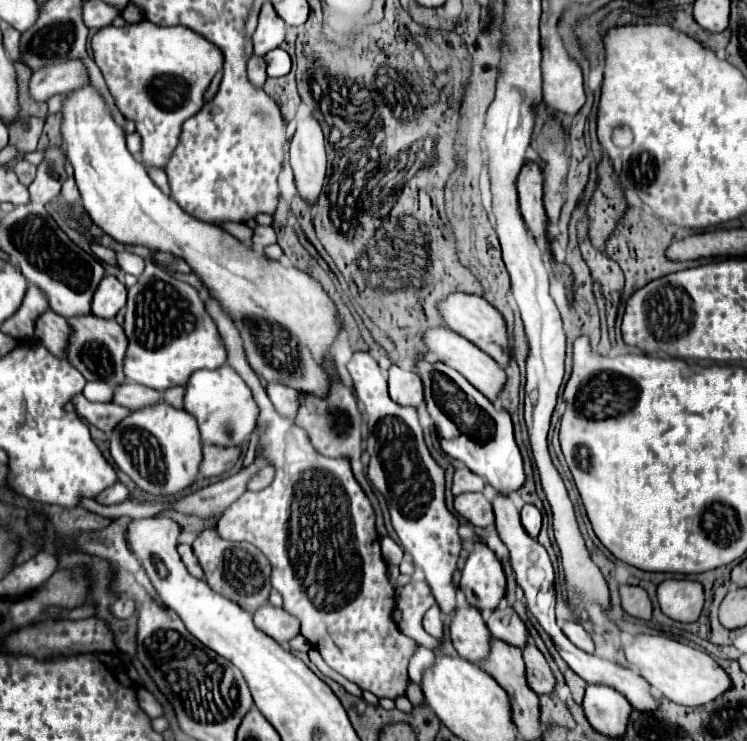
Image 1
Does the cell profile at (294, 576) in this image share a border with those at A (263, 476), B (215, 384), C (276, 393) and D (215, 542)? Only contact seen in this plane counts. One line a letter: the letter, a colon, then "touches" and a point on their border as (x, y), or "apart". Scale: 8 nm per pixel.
A: touches (269, 484)
B: touches (249, 387)
C: touches (275, 408)
D: touches (256, 548)

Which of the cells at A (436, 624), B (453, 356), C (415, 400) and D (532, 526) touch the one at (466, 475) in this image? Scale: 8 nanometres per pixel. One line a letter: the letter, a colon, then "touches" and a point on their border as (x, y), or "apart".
A: apart
B: apart
C: apart
D: apart

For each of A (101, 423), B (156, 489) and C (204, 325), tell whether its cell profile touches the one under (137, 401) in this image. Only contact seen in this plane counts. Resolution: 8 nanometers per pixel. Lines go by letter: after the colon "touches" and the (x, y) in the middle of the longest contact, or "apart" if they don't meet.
A: touches (121, 405)
B: touches (148, 405)
C: touches (145, 386)

